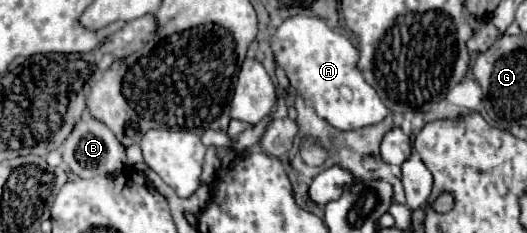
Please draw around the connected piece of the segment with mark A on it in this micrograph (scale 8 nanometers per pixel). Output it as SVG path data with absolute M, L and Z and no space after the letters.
M289 18L289 20L285 20L271 34L271 52L273 52L273 62L285 70L289 84L299 92L299 96L309 100L311 106L317 110L317 114L321 118L325 118L337 130L365 128L365 126L381 122L389 114L389 110L383 106L383 102L379 102L379 96L375 94L375 90L371 90L371 86L367 86L363 76L355 68L357 60L359 60L357 48L349 42L347 36L331 30L323 20L319 20L319 18Z

